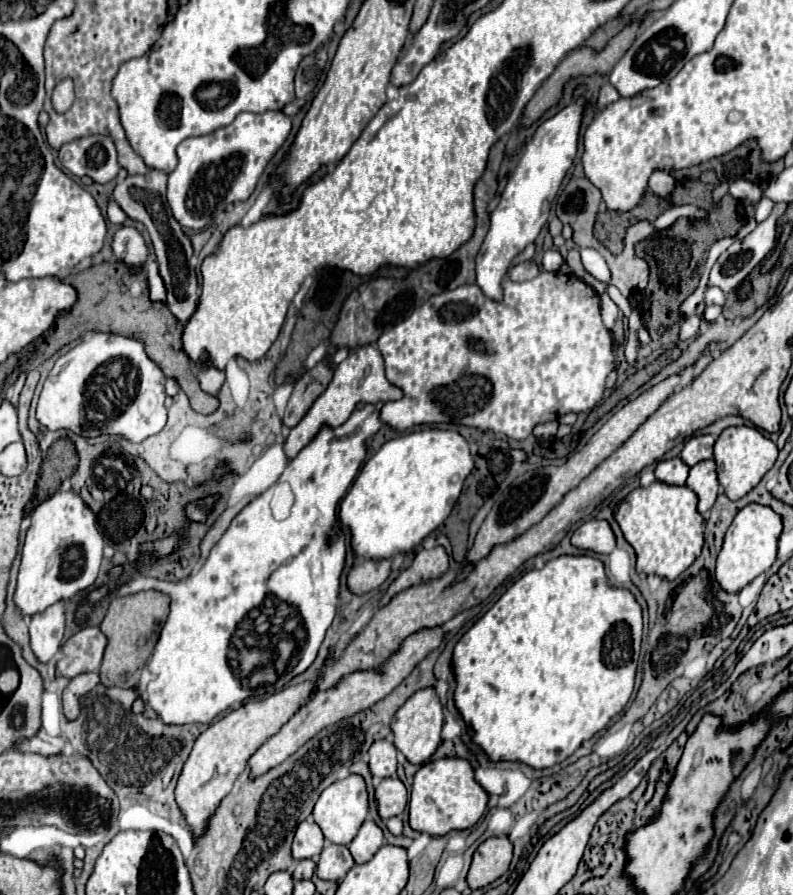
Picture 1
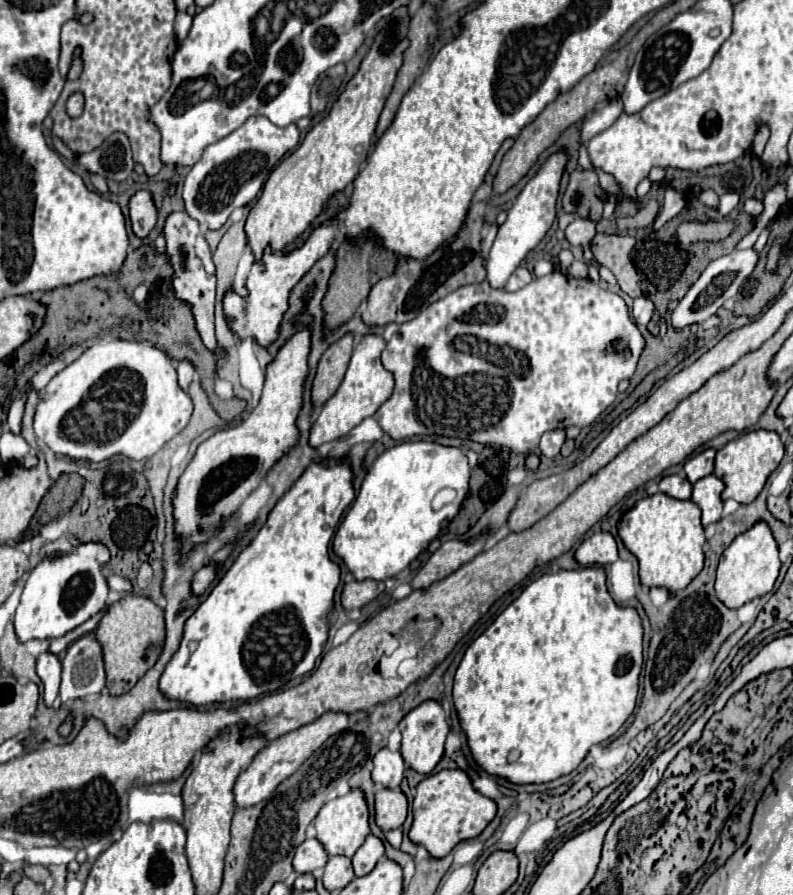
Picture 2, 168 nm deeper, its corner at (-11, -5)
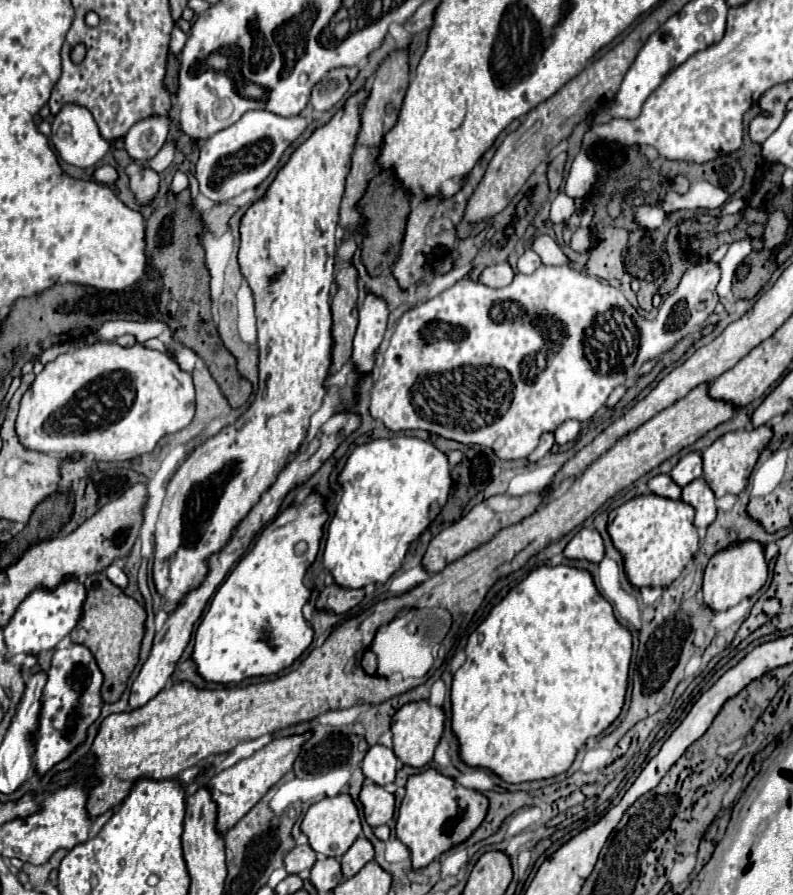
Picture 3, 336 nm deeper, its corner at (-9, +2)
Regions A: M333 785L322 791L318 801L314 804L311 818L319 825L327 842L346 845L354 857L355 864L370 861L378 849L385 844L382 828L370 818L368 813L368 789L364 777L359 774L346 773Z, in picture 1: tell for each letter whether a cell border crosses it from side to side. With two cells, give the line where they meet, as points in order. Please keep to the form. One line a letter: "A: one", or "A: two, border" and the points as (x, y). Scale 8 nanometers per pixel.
A: two, border (368, 815), (351, 841), (346, 845)

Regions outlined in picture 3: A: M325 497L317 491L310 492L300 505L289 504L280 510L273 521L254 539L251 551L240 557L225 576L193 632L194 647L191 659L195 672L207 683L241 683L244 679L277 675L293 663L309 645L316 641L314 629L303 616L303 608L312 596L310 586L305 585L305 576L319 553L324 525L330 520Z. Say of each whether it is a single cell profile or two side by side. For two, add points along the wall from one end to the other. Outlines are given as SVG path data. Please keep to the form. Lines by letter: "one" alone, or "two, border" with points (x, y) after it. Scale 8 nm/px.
A: one

